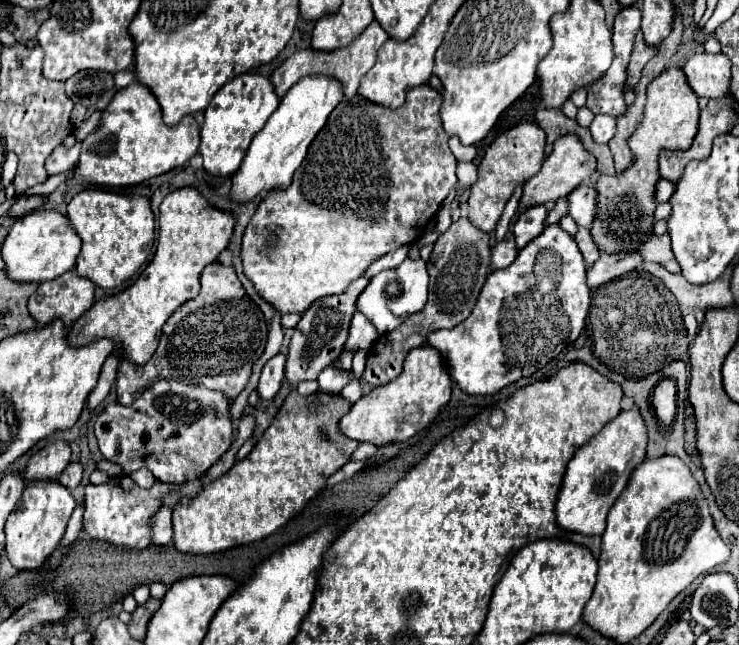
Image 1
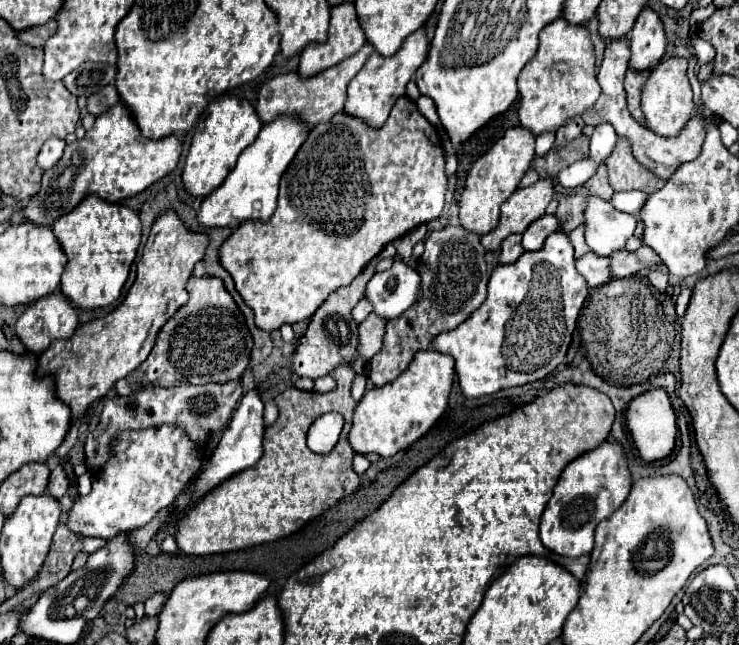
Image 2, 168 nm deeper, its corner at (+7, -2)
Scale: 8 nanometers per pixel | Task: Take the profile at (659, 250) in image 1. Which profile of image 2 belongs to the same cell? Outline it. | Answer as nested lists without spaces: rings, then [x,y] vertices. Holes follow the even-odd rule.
[[[662,270],[650,272],[650,274],[648,274],[648,280],[650,280],[650,284],[652,284],[658,292],[666,292],[666,288],[668,288],[668,274],[666,274],[666,272],[662,272]]]

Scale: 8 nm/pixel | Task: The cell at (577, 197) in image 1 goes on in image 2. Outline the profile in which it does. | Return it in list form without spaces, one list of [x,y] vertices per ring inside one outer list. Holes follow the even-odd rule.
[[[596,196],[588,198],[584,210],[586,216],[586,244],[598,256],[610,256],[624,248],[626,240],[632,236],[638,218],[634,214],[620,212],[610,206],[610,202]]]

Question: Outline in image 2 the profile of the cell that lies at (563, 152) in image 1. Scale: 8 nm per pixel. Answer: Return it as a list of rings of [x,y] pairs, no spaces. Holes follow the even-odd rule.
[[[540,178],[536,184],[528,188],[518,188],[508,198],[508,202],[504,202],[498,226],[480,238],[482,246],[488,252],[494,252],[502,246],[502,240],[512,232],[524,232],[534,220],[546,214],[552,196],[554,190],[550,178]]]

